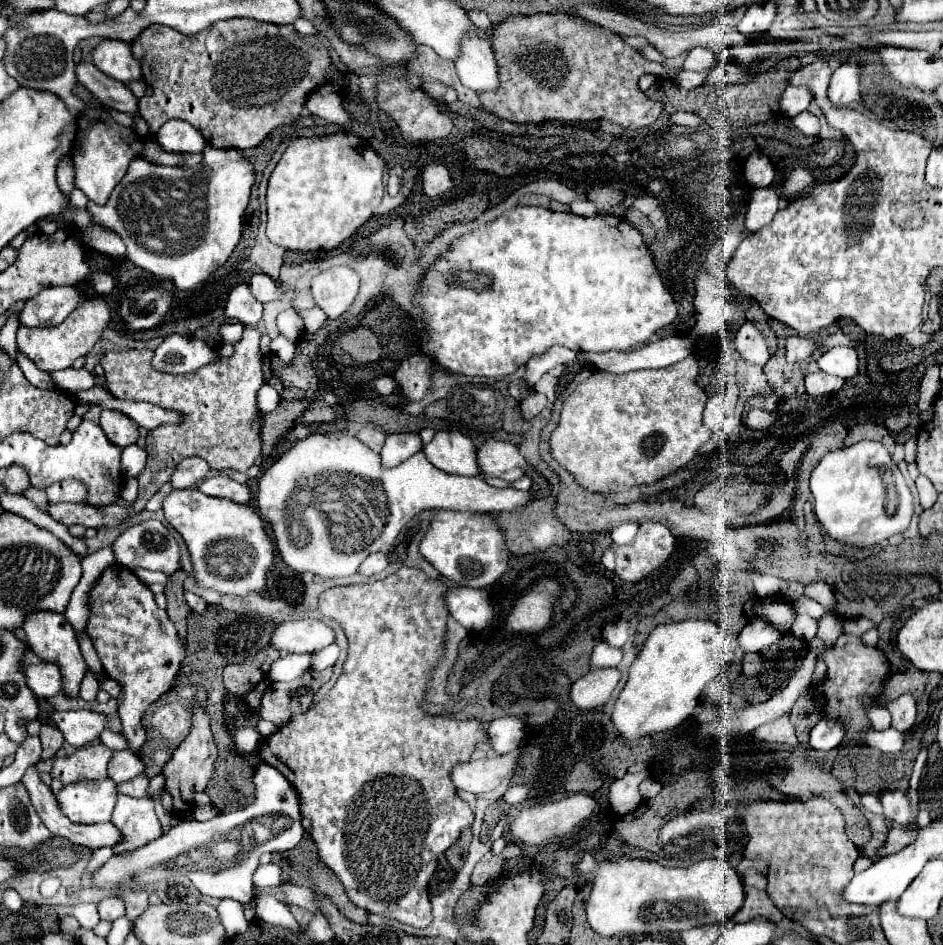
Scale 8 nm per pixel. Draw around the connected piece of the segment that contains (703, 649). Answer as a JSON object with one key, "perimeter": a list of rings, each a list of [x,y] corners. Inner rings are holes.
{"perimeter":[[[685,620],[677,624],[657,626],[647,638],[641,654],[635,658],[629,670],[629,680],[615,702],[611,720],[619,732],[619,738],[623,742],[639,742],[643,736],[653,736],[679,726],[685,718],[693,714],[705,684],[709,684],[715,676],[719,676],[723,666],[731,662],[735,648],[737,648],[735,640],[709,620]]]}

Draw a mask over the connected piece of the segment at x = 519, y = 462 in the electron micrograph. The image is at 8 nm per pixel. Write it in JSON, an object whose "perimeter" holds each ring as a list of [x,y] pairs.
{"perimeter":[[[489,440],[477,450],[479,478],[495,476],[505,482],[515,482],[525,474],[525,458],[511,442]]]}

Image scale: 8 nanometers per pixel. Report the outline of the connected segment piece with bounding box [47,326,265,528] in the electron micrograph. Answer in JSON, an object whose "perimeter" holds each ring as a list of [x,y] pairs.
{"perimeter":[[[245,328],[241,340],[237,342],[233,354],[229,358],[219,358],[203,368],[197,368],[195,372],[187,372],[183,376],[175,376],[175,374],[165,374],[159,372],[151,366],[153,360],[153,350],[143,348],[143,350],[127,350],[127,352],[107,352],[101,356],[101,366],[105,370],[105,378],[107,378],[107,388],[113,392],[113,396],[117,398],[127,398],[127,400],[137,400],[151,402],[155,406],[167,408],[167,410],[175,410],[183,416],[183,420],[179,424],[165,424],[159,426],[155,430],[151,430],[147,434],[147,464],[145,470],[137,476],[139,486],[143,486],[143,490],[139,492],[139,498],[135,500],[135,504],[131,504],[131,508],[125,506],[91,506],[91,504],[49,504],[47,512],[53,520],[65,524],[65,526],[73,526],[73,524],[83,524],[87,528],[107,528],[107,526],[117,526],[121,520],[129,518],[131,514],[137,514],[143,510],[143,506],[149,502],[149,498],[171,478],[171,474],[175,472],[177,464],[189,456],[199,456],[203,460],[207,460],[207,464],[213,470],[225,470],[225,468],[233,468],[239,472],[247,472],[249,466],[253,466],[257,462],[257,458],[261,456],[261,410],[257,406],[257,392],[261,388],[261,384],[265,382],[263,378],[263,370],[261,370],[261,358],[259,358],[259,338],[261,334],[255,328]]]}

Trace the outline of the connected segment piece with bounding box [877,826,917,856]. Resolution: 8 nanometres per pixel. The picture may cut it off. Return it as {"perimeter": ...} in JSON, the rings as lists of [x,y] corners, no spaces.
{"perimeter":[[[893,828],[893,832],[889,832],[887,840],[877,848],[877,854],[879,856],[889,856],[889,854],[895,854],[899,852],[901,848],[905,848],[913,838],[915,838],[915,832],[917,830],[909,830],[909,828]]]}

